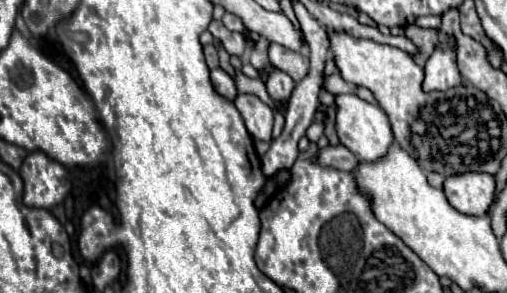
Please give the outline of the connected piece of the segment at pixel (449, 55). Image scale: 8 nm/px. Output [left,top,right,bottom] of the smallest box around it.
[423,36,463,92]

